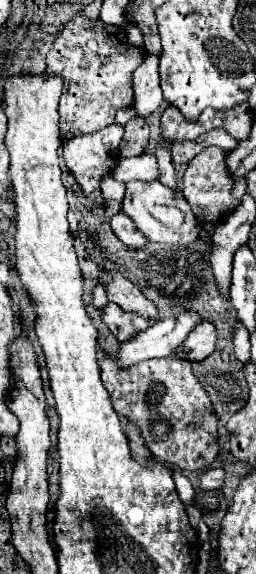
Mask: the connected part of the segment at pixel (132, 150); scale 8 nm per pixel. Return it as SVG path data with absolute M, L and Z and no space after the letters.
M134 117L126 123L124 127L124 137L120 143L120 155L122 157L134 157L134 155L142 155L146 145L148 145L148 125L142 117Z

